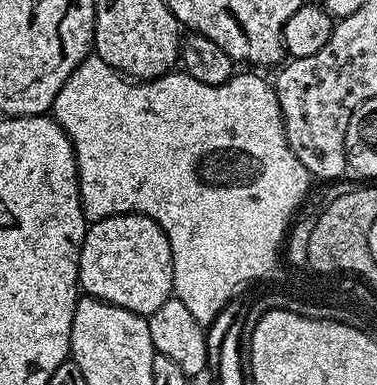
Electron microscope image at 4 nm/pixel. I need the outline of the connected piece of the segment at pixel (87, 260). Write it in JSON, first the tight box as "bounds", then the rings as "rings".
{"bounds":[78,213,174,315],"rings":[[[121,213],[93,222],[80,251],[78,284],[83,294],[149,315],[174,291],[174,264],[170,240],[150,217]]]}

